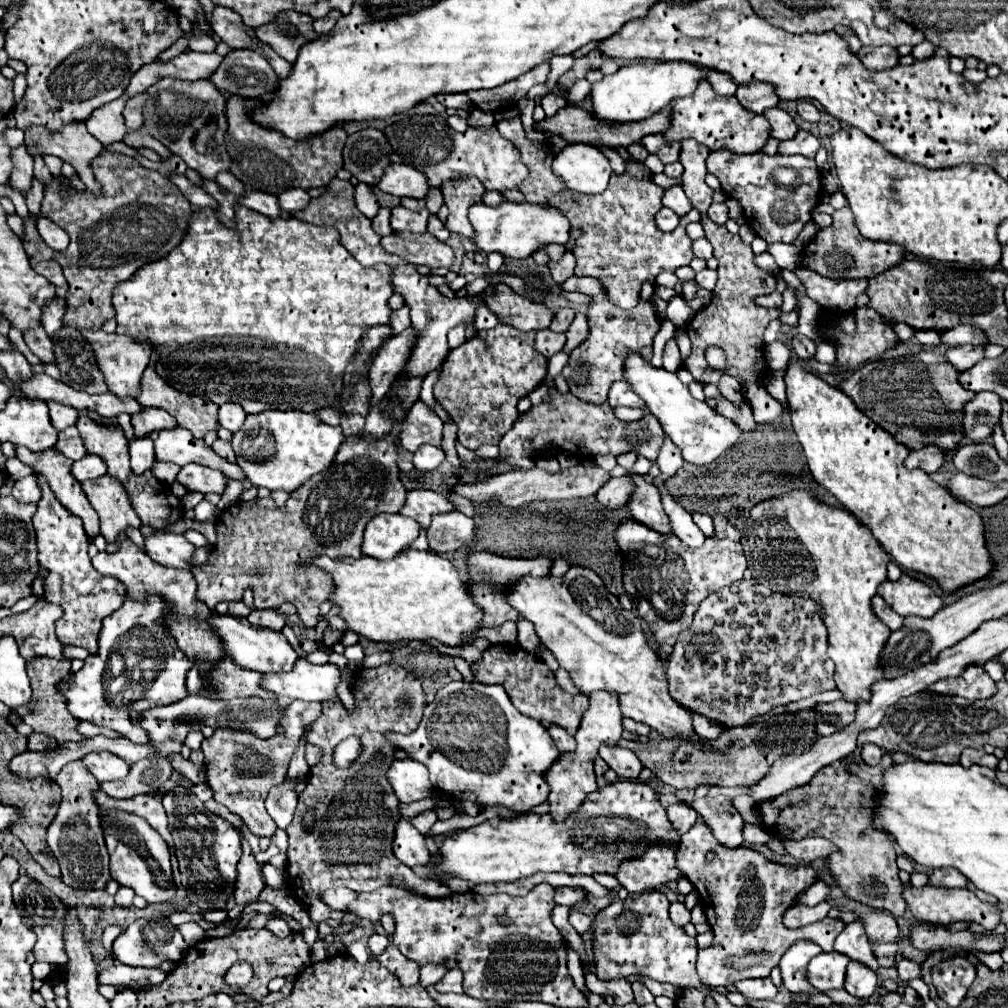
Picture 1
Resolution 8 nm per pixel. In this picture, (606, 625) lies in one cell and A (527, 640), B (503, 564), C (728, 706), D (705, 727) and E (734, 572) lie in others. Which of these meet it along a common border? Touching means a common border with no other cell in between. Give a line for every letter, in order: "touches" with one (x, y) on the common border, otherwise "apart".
A: touches (533, 626)
B: touches (514, 584)
C: touches (670, 694)
D: touches (692, 722)
E: touches (638, 615)

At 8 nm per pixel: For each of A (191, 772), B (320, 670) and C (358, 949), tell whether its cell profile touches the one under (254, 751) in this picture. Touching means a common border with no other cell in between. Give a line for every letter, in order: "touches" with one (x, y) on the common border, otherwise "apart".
A: touches (204, 773)
B: touches (305, 701)
C: apart

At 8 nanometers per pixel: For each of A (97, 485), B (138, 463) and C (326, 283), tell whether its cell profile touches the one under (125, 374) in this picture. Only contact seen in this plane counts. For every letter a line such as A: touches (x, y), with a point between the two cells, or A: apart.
A: apart
B: apart
C: touches (135, 336)

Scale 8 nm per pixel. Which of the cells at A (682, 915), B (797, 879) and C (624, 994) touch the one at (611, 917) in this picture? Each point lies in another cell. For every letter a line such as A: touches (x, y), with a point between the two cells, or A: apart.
A: touches (671, 919)
B: touches (700, 978)
C: touches (606, 980)

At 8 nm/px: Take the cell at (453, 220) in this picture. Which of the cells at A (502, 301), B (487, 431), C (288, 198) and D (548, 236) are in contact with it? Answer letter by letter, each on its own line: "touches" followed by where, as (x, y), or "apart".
A: apart
B: apart
C: apart
D: touches (469, 219)

